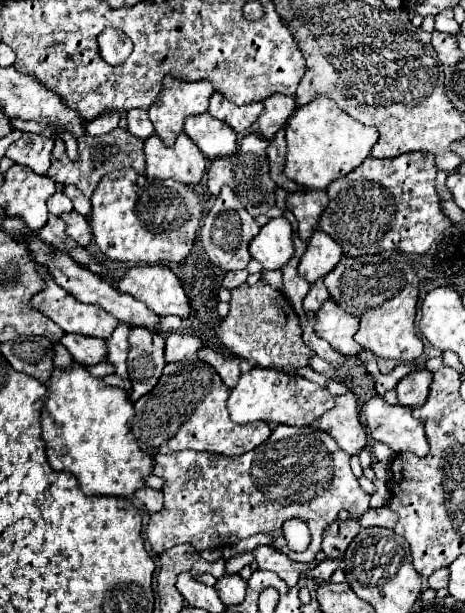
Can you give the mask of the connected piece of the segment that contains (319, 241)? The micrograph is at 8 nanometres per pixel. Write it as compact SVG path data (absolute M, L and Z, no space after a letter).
M314 230L298 262L298 274L308 282L316 282L324 278L340 262L340 258L342 248L338 248L338 242L334 242L328 234L322 234L322 230Z

